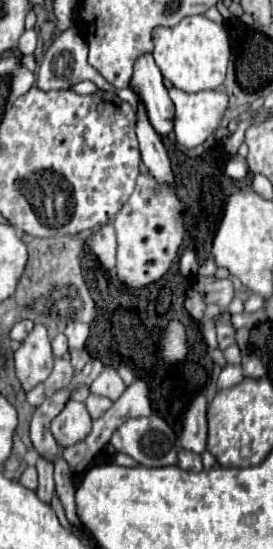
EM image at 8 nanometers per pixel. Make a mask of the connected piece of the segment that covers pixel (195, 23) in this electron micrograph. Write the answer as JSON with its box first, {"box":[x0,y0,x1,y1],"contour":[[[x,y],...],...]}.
{"box":[152,16,230,92],"contour":[[[188,16],[174,28],[158,26],[152,32],[152,40],[156,64],[162,76],[176,88],[188,88],[188,92],[196,92],[196,88],[216,90],[224,82],[230,60],[230,40],[222,24],[216,24],[206,16]]]}

